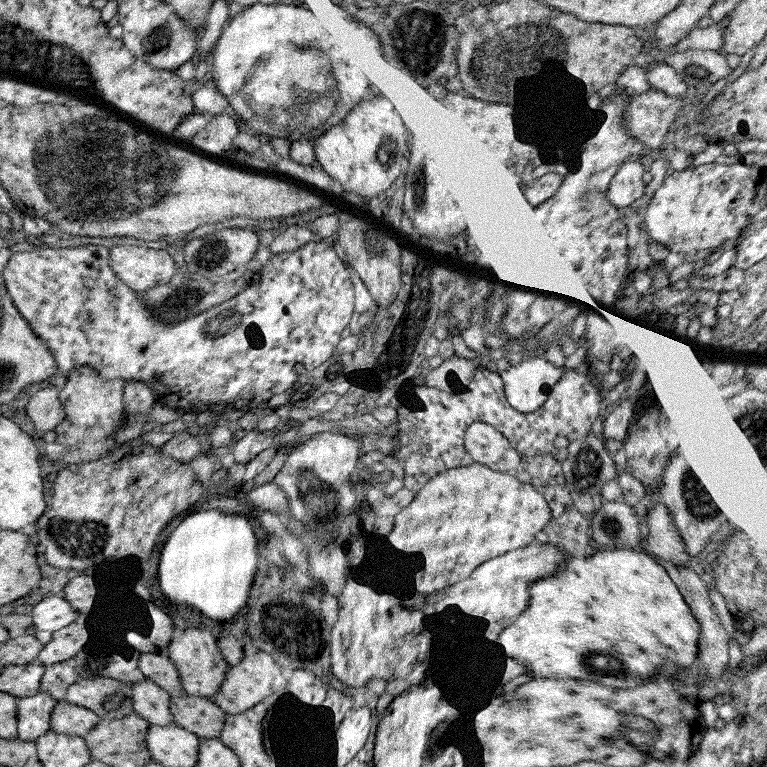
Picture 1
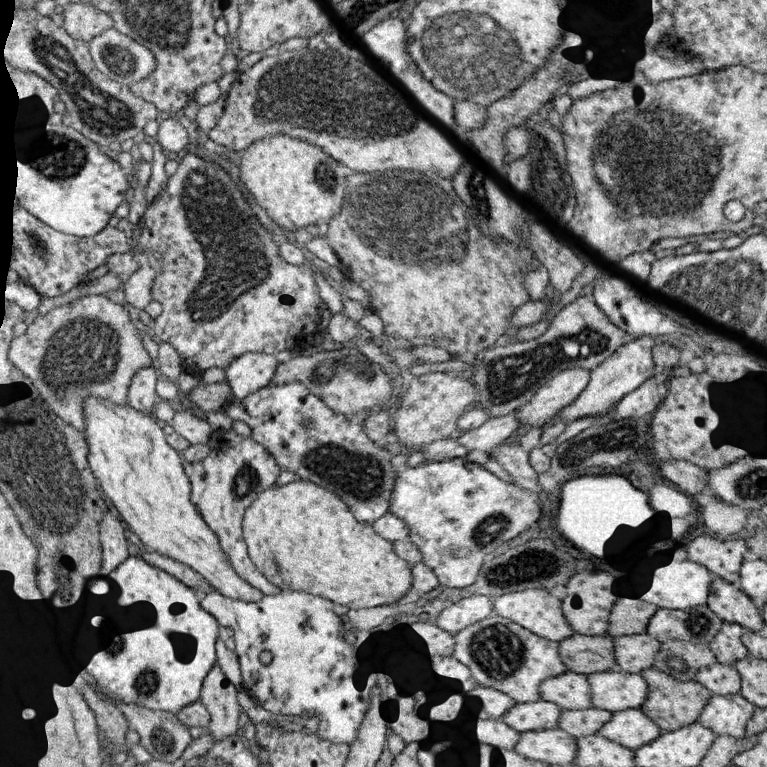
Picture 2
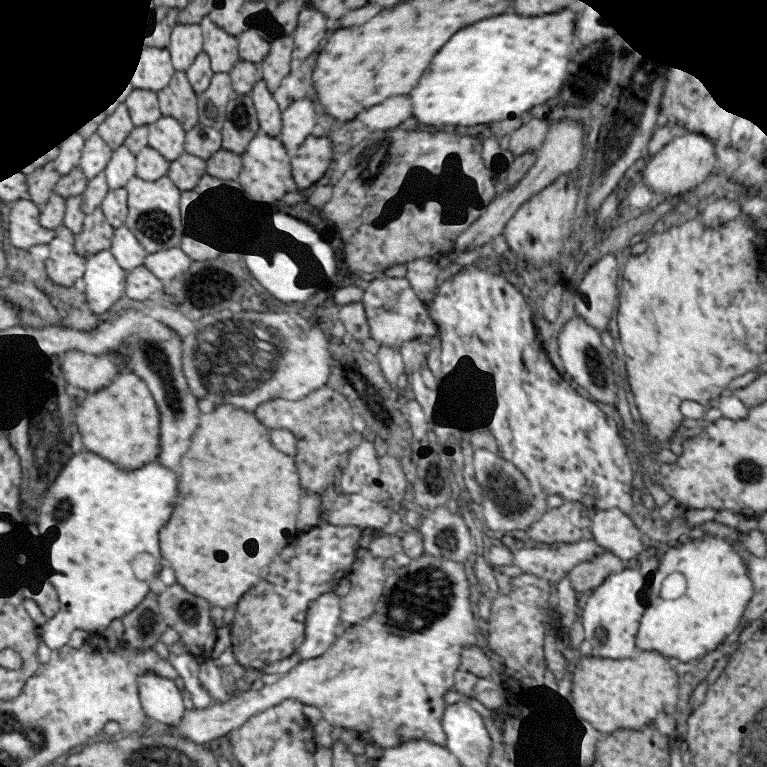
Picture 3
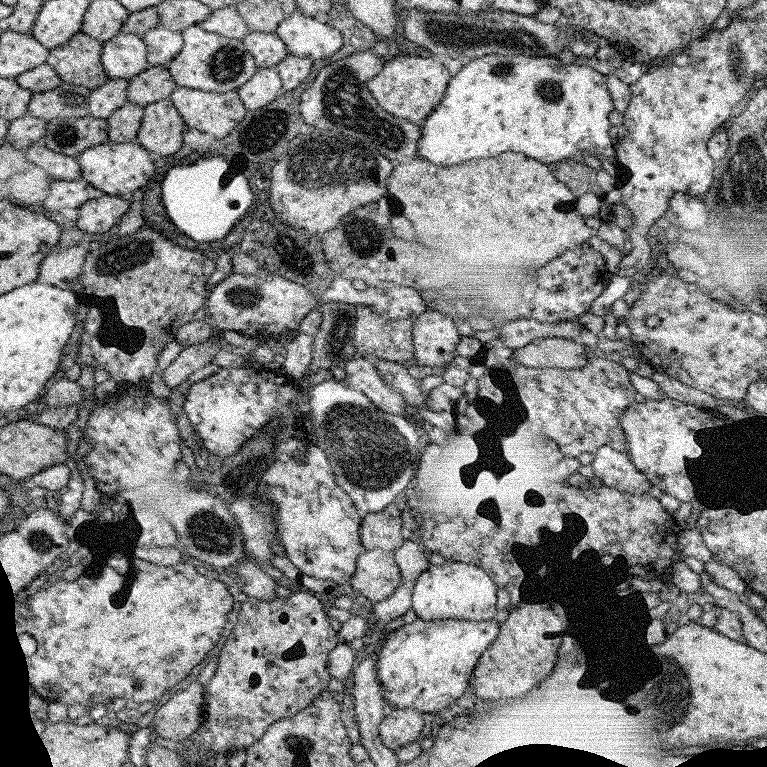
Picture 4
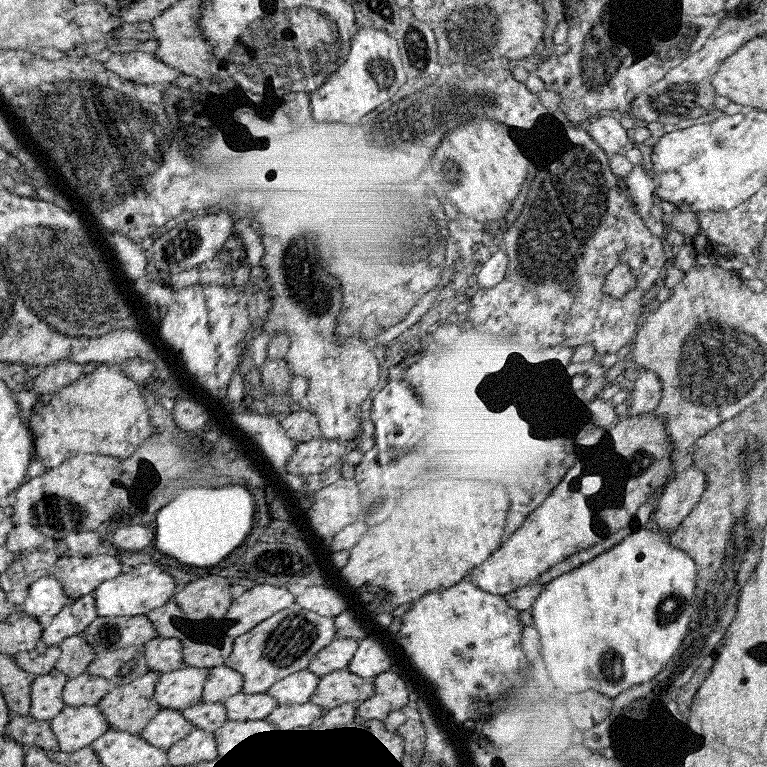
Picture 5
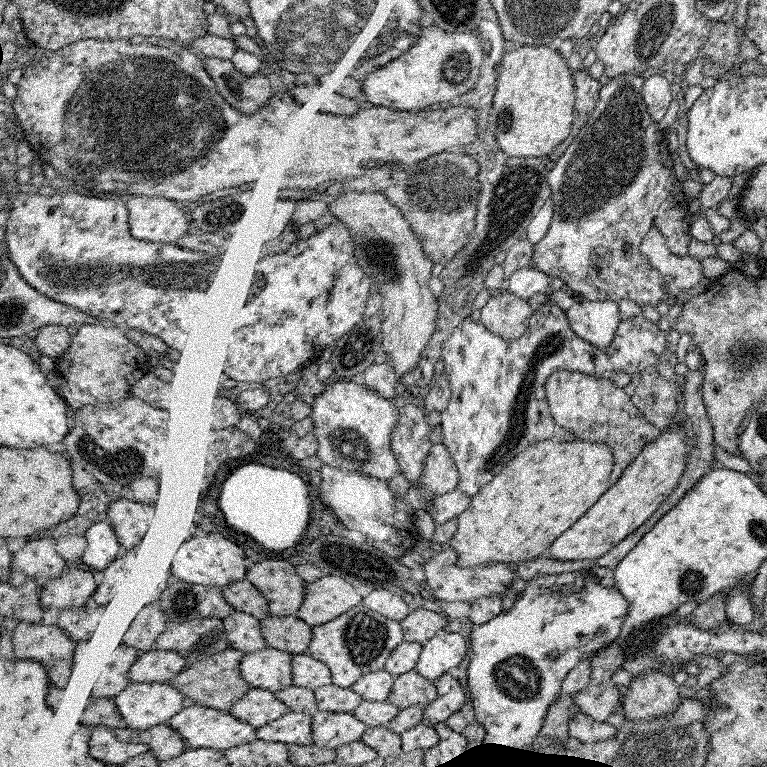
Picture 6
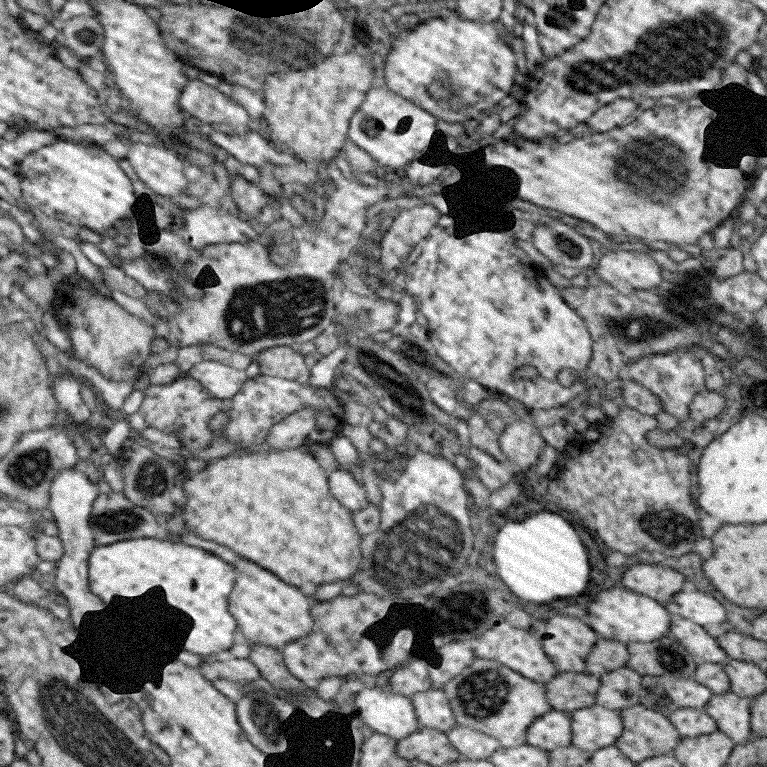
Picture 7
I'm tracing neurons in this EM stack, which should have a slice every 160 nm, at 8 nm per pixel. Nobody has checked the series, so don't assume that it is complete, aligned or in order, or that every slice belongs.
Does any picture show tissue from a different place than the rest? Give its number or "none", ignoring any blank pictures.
none

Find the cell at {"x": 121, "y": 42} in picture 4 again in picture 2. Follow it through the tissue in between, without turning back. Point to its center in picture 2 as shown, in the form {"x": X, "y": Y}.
{"x": 615, "y": 689}

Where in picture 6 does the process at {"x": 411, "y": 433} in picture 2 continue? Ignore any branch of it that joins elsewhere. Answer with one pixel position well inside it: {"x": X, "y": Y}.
{"x": 388, "y": 249}

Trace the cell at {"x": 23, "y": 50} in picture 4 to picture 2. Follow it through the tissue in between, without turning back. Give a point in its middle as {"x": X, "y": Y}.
{"x": 727, "y": 715}

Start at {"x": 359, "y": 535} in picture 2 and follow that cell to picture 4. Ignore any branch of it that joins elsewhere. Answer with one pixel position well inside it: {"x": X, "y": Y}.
{"x": 506, "y": 210}

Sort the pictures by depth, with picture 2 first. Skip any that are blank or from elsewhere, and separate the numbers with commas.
2, 5, 6, 1, 7, 3, 4

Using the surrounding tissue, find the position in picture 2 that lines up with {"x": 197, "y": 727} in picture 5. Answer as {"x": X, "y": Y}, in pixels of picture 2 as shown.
{"x": 595, "y": 732}

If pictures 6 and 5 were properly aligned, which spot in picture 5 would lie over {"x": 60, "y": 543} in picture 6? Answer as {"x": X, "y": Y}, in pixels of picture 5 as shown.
{"x": 15, "y": 595}

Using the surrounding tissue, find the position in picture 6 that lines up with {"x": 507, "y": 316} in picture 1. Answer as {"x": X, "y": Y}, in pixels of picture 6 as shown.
{"x": 584, "y": 244}

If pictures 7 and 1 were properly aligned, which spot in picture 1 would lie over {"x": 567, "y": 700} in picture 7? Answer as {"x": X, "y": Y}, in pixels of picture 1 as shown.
{"x": 212, "y": 727}

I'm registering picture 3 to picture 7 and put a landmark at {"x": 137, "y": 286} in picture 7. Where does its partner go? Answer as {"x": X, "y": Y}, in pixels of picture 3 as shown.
{"x": 333, "y": 727}

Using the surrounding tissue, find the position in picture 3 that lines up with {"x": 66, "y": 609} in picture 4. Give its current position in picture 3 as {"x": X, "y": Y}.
{"x": 690, "y": 239}

